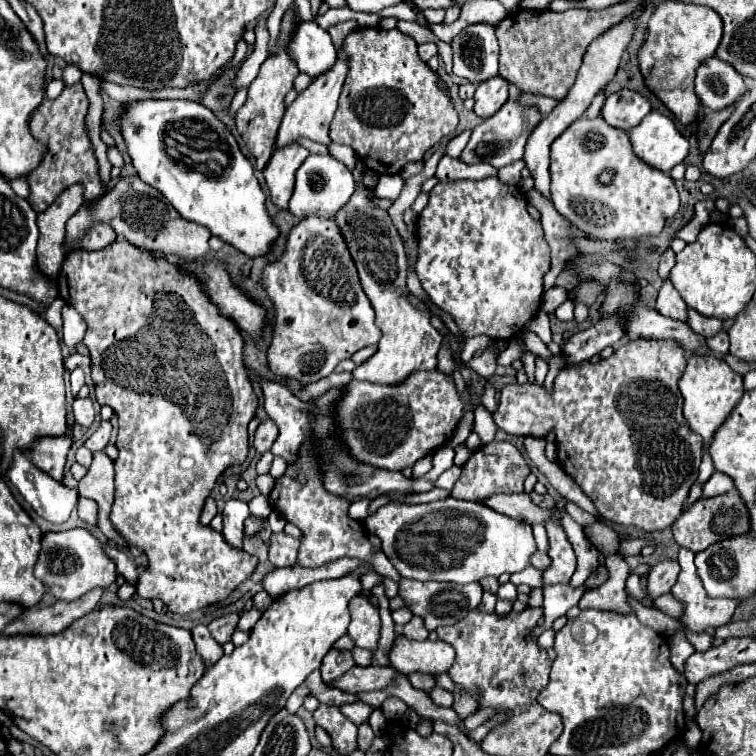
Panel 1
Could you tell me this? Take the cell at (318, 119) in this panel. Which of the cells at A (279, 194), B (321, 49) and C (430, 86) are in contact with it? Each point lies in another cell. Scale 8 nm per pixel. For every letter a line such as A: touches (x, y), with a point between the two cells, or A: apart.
A: touches (286, 146)
B: touches (336, 55)
C: touches (342, 84)

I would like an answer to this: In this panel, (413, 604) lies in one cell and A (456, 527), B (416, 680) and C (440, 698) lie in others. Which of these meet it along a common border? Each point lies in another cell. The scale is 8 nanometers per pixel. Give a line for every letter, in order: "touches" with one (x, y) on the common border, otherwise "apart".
A: touches (440, 581)
B: apart
C: apart

